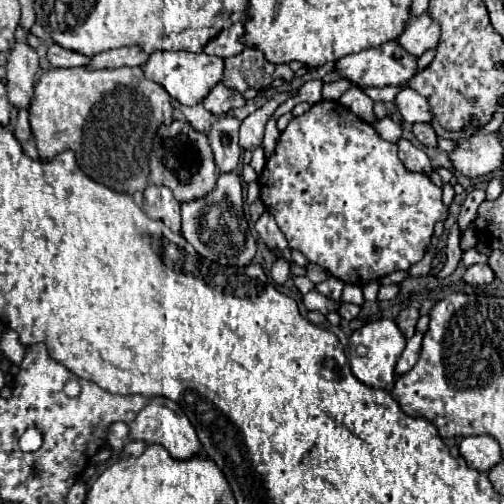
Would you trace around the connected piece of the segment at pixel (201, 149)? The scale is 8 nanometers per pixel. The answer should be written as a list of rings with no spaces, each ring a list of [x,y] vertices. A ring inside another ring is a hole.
[[[173,119],[169,125],[161,125],[153,139],[149,155],[149,183],[167,185],[179,203],[199,199],[213,191],[219,171],[213,163],[209,141],[203,133],[195,131],[187,121]]]

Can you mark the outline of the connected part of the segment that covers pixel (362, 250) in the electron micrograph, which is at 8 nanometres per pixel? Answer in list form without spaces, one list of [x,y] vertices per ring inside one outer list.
[[[319,101],[305,115],[293,117],[289,121],[287,129],[279,137],[275,153],[267,159],[267,163],[263,167],[263,173],[259,175],[259,193],[261,193],[261,201],[263,201],[265,209],[275,217],[279,229],[283,231],[283,235],[285,235],[291,249],[301,251],[309,259],[309,263],[315,263],[315,265],[323,267],[333,277],[337,277],[341,281],[347,281],[347,283],[355,283],[355,285],[365,285],[367,281],[381,279],[383,275],[389,275],[393,271],[407,271],[411,265],[421,261],[421,257],[425,253],[425,247],[431,241],[433,225],[437,221],[447,219],[447,209],[445,209],[445,205],[441,201],[441,187],[433,185],[431,179],[427,175],[423,175],[423,173],[407,171],[403,167],[403,163],[399,161],[399,157],[397,157],[397,145],[381,139],[379,133],[369,123],[355,117],[351,111],[347,111],[337,101]]]

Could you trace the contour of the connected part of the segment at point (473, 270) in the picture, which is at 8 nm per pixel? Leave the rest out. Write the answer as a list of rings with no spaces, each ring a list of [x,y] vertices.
[[[471,265],[471,267],[467,267],[463,279],[471,285],[487,285],[495,279],[495,275],[489,265]]]

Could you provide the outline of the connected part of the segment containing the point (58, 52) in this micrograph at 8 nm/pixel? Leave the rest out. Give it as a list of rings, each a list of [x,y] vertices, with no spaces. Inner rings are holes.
[[[53,43],[47,51],[47,59],[51,63],[51,67],[79,67],[79,65],[87,65],[91,61],[91,57],[77,53],[77,51],[69,51],[59,47],[57,43]]]

